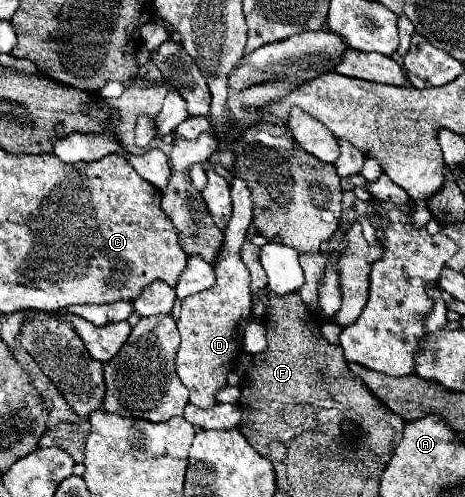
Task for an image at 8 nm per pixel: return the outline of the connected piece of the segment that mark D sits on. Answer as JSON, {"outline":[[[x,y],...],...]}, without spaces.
{"outline":[[[233,176],[231,198],[233,216],[223,232],[223,246],[213,264],[217,282],[205,292],[187,296],[183,300],[181,316],[177,320],[177,328],[181,332],[181,344],[177,352],[177,374],[191,392],[189,402],[201,410],[209,410],[217,404],[215,394],[227,386],[229,372],[233,372],[239,364],[239,356],[243,352],[243,330],[245,324],[253,318],[253,296],[249,290],[251,276],[241,260],[241,244],[253,220],[253,202],[247,184],[237,176]]]}

